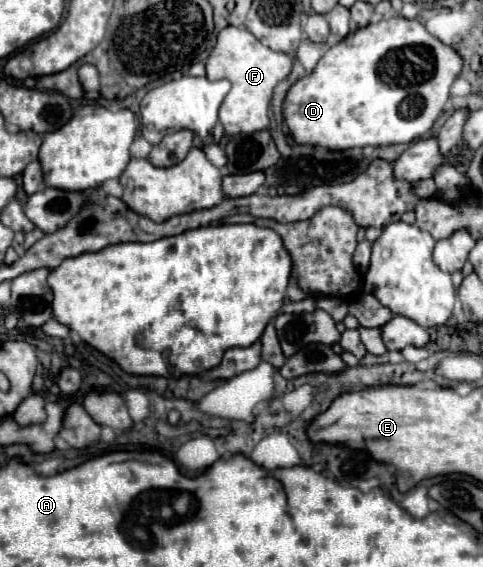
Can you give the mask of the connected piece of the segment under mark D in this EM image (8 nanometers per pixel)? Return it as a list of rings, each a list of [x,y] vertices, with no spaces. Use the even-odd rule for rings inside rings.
[[[403,16],[383,18],[355,30],[345,40],[331,46],[315,70],[291,86],[283,104],[285,124],[297,144],[325,146],[329,150],[411,142],[429,132],[433,122],[441,116],[445,102],[449,100],[451,84],[461,74],[461,68],[463,58],[459,52],[429,34],[421,20]],[[403,104],[409,106],[407,114],[403,112]]]

